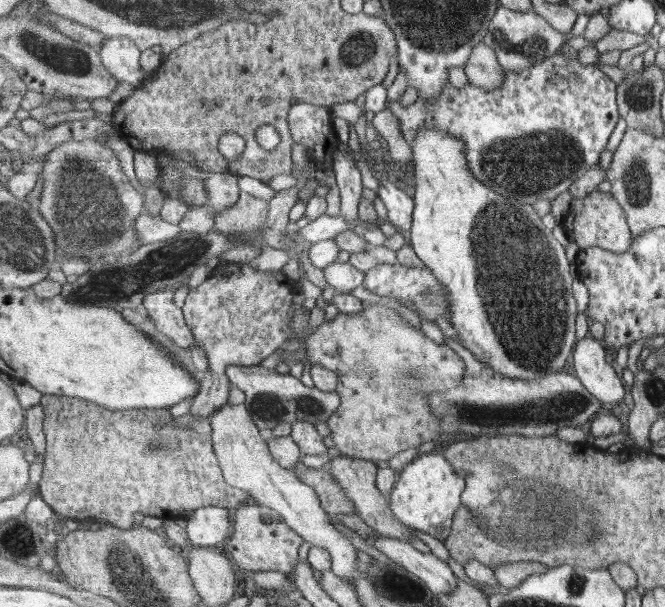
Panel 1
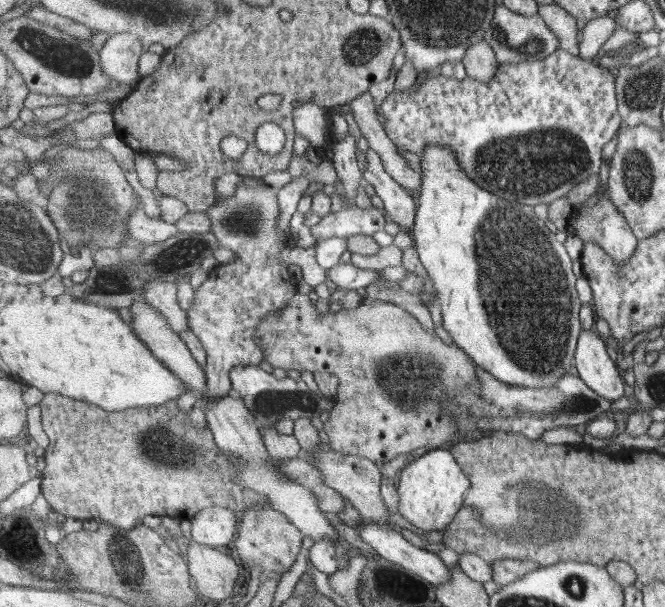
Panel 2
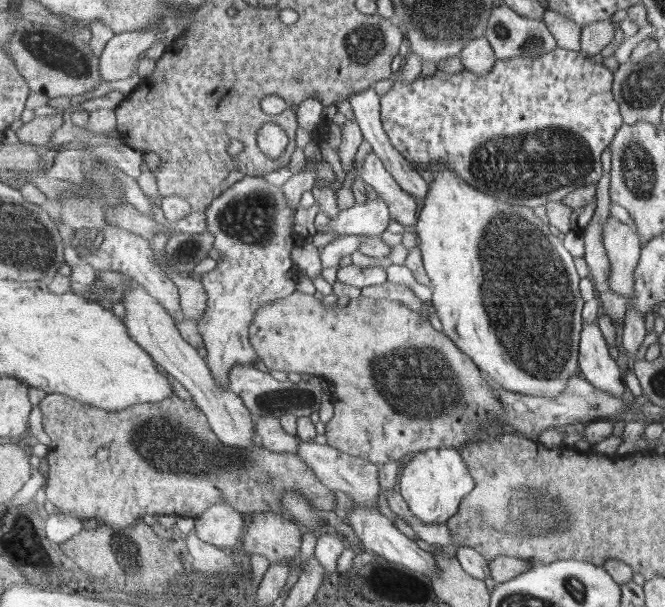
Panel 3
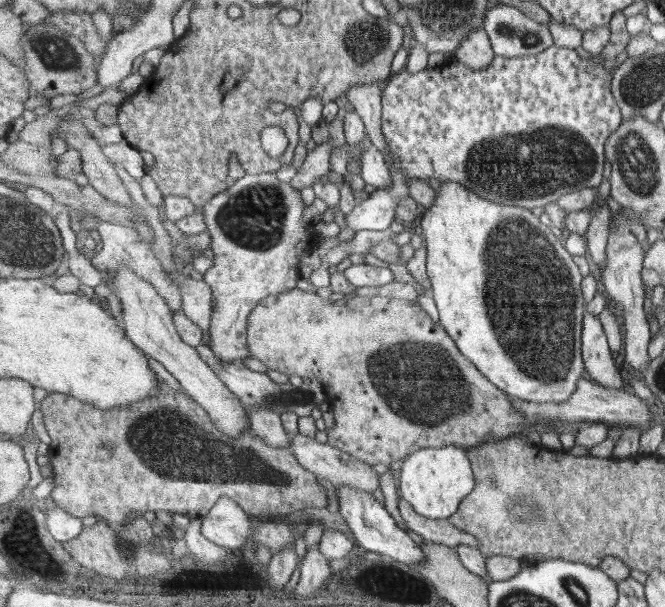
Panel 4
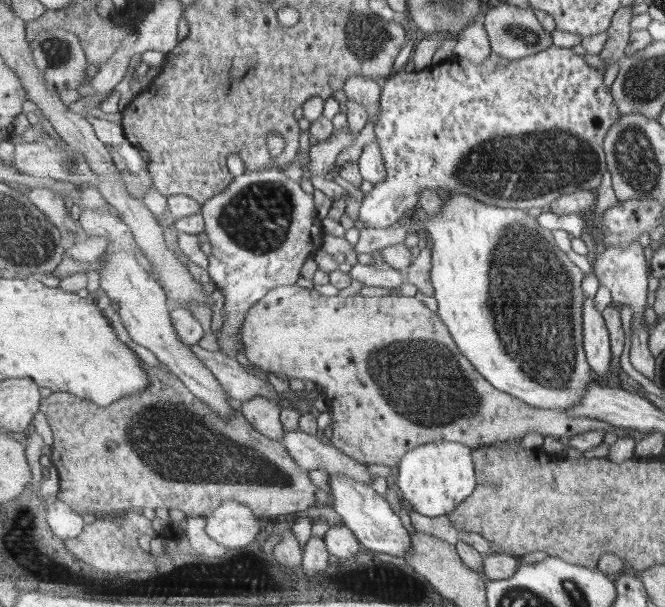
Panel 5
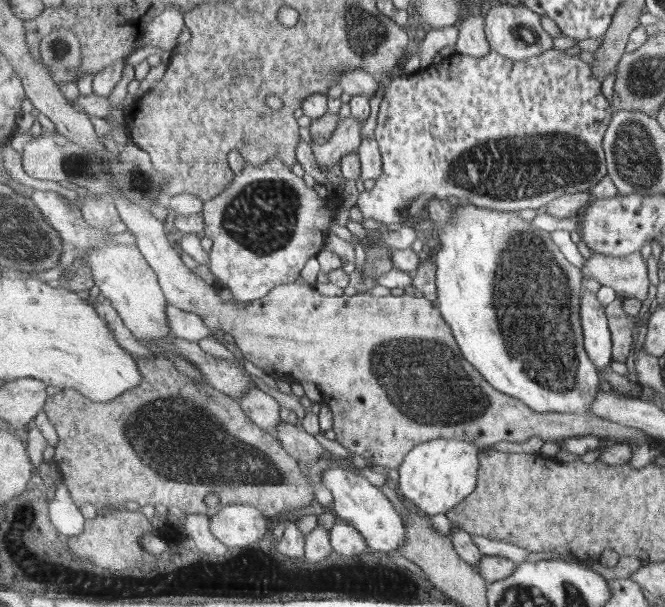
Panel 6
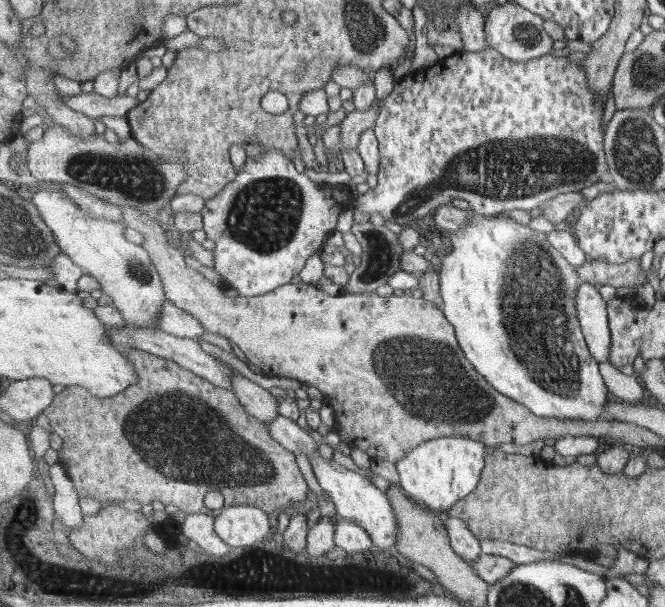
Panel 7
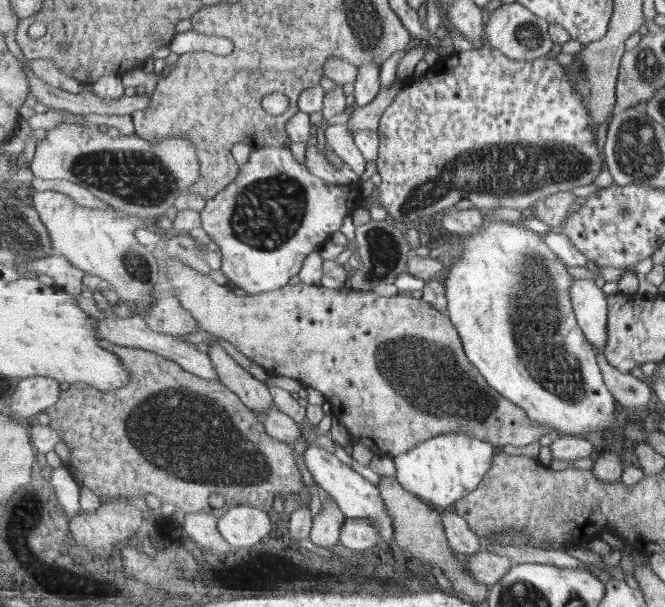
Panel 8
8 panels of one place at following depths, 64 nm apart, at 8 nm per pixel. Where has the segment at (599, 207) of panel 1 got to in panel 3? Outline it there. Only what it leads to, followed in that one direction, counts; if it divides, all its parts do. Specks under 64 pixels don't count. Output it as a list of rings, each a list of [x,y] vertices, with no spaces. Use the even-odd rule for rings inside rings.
[[[608,216],[603,225],[603,248],[611,261],[610,287],[622,296],[636,292],[637,270],[643,240],[627,224]]]

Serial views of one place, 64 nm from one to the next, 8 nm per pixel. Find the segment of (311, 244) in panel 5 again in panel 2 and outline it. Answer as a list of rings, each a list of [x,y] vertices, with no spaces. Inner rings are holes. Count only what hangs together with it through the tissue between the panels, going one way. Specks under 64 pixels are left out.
[[[258,180],[258,182],[261,184],[260,188],[249,188],[247,184],[240,185],[239,188],[237,188],[237,192],[235,192],[233,198],[222,200],[220,203],[216,202],[208,210],[212,220],[212,232],[217,235],[220,246],[234,251],[236,253],[236,257],[228,263],[219,265],[215,275],[208,277],[202,282],[202,284],[195,291],[192,306],[187,310],[189,327],[193,330],[195,336],[202,340],[203,346],[208,354],[208,361],[205,368],[208,378],[208,390],[204,392],[204,398],[201,398],[203,402],[214,401],[215,399],[220,399],[233,394],[231,389],[231,380],[229,379],[229,372],[231,372],[235,366],[257,366],[258,364],[261,364],[263,360],[265,360],[266,352],[264,352],[264,348],[260,346],[258,342],[256,342],[257,332],[259,332],[259,326],[261,326],[260,322],[267,315],[270,315],[279,309],[285,308],[289,304],[291,298],[298,293],[296,287],[296,275],[289,270],[289,266],[287,264],[280,263],[278,261],[279,258],[277,257],[283,248],[283,244],[285,244],[285,237],[282,235],[282,232],[279,232],[279,235],[277,234],[277,218],[282,216],[282,206],[279,202],[278,191],[273,188],[269,188],[269,186],[263,185],[260,180]]]

